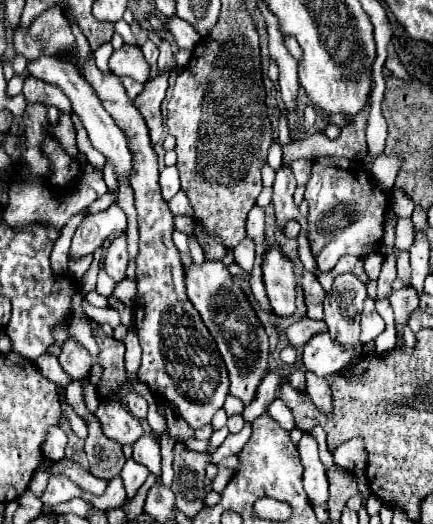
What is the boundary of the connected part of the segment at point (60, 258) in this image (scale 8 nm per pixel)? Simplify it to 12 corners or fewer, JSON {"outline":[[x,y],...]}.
{"outline":[[86,209],[71,217],[55,241],[50,265],[55,273],[67,270],[75,230],[88,215]]}

